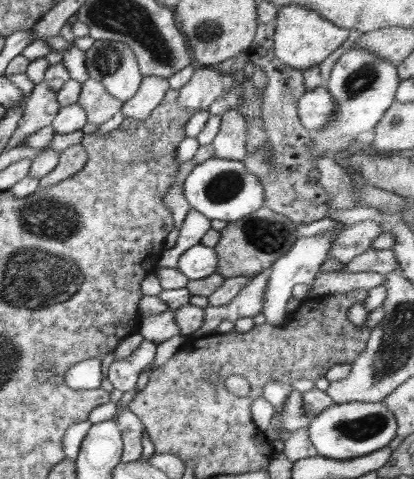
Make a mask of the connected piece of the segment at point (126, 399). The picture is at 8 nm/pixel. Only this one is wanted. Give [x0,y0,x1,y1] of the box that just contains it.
[115,387,145,462]

